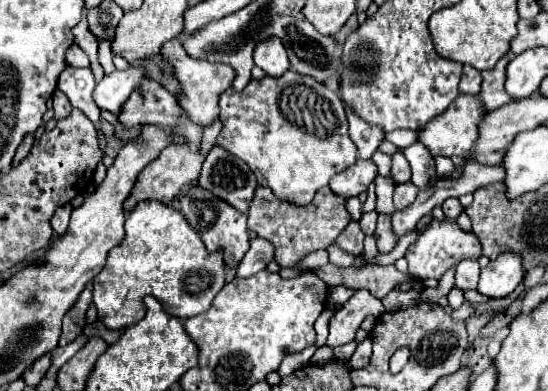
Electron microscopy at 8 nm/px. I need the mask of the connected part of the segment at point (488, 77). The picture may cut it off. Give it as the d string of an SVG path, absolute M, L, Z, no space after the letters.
M502 57L494 69L482 71L482 89L478 93L478 99L482 101L484 111L498 109L510 101L510 95L506 95L506 91L504 91L506 65L508 65L508 59Z

